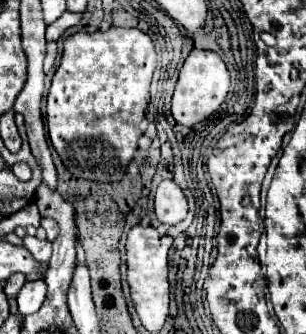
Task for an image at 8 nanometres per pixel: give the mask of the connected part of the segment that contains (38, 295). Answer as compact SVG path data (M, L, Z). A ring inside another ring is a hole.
M43 279L39 281L27 281L23 285L23 289L19 291L17 295L17 303L19 303L19 311L23 317L35 313L41 309L43 301L45 301L45 291L47 291L47 285Z

